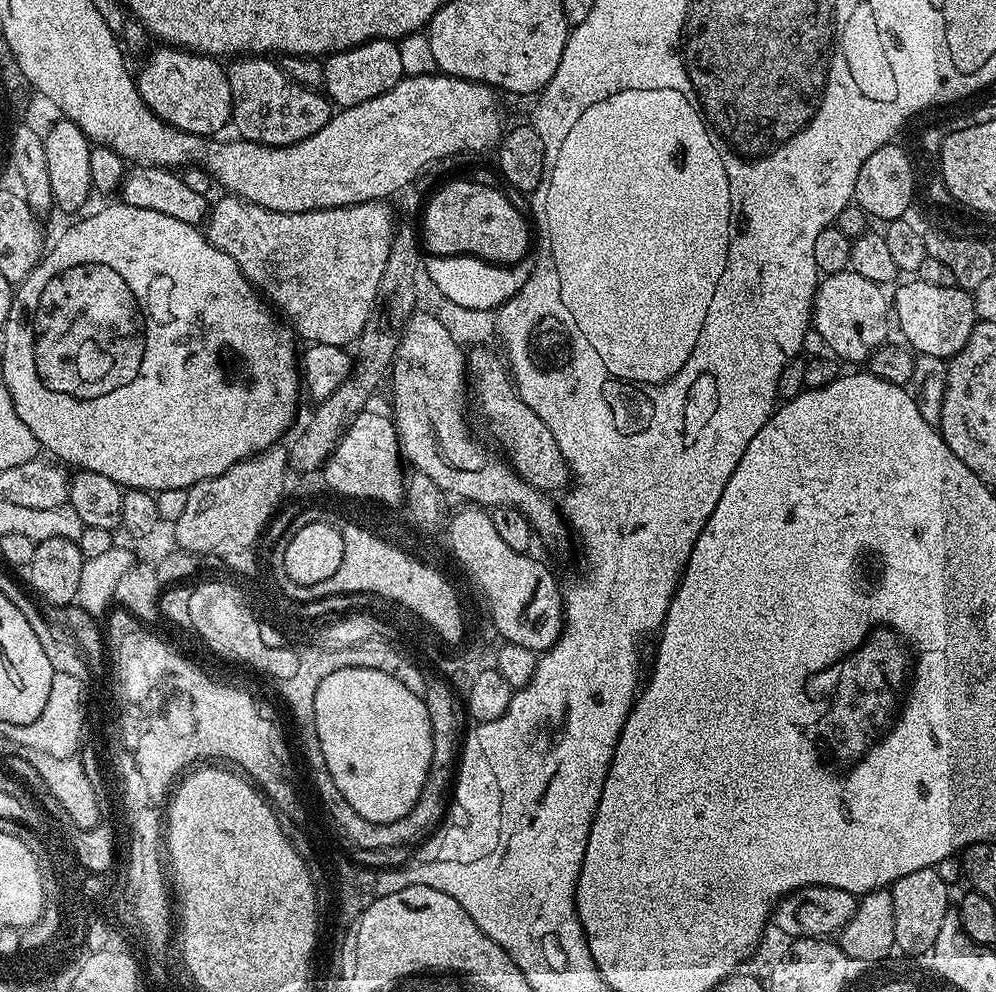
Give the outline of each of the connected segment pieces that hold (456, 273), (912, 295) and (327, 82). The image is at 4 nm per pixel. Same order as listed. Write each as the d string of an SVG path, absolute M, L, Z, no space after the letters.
M429 255L423 266L436 288L449 300L464 308L493 310L505 304L522 288L533 273L534 258L527 256L512 265L491 264L475 256Z
M915 278L905 280L908 281L897 290L896 296L894 292L894 320L900 323L907 347L916 354L957 356L978 322L973 293L959 286L929 286Z
M368 40L353 48L331 53L324 60L324 87L329 101L337 109L358 106L358 102L370 102L378 94L386 94L399 80L404 79L402 57L398 54L399 43L395 40Z

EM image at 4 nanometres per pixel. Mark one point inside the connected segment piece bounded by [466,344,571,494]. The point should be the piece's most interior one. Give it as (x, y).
(531, 449)

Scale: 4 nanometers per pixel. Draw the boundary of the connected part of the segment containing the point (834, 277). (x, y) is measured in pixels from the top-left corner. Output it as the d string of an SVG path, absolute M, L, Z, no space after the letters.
M851 270L825 275L817 283L816 297L812 299L811 327L815 335L817 332L828 343L827 351L833 357L860 366L875 348L881 348L889 339L890 296L884 292L887 291L881 285Z

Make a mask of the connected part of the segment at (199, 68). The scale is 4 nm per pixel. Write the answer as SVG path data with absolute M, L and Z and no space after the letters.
M160 46L160 49L155 52L155 50L149 51L146 56L146 61L148 64L144 64L135 73L134 79L136 82L136 89L138 94L142 94L142 102L146 102L146 106L150 106L150 110L158 118L162 118L164 123L174 126L178 130L183 132L188 132L192 136L207 136L209 138L215 137L216 132L220 132L225 127L226 129L232 123L232 95L230 94L230 82L228 81L228 74L225 65L221 63L219 59L213 58L211 56L201 56L199 52L185 52L183 48L173 48L171 46Z

